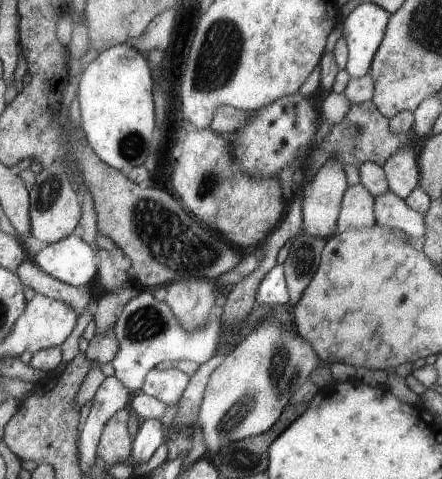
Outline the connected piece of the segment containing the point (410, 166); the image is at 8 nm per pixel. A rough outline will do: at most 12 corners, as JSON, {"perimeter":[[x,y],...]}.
{"perimeter":[[417,153],[391,155],[384,168],[390,191],[408,198],[420,183]]}

